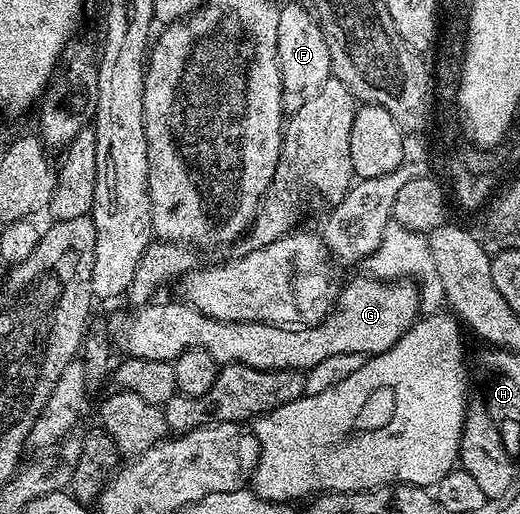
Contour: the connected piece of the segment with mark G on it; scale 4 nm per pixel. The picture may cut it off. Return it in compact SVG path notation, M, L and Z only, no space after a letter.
M369 274L356 276L348 285L339 289L336 306L324 319L316 324L303 326L285 326L283 324L263 324L262 322L222 322L218 318L210 318L193 308L187 302L180 304L156 304L149 302L133 316L116 316L109 322L112 331L110 340L124 351L125 357L146 358L147 360L176 361L183 352L191 348L204 348L210 358L214 358L217 365L245 364L254 366L258 370L271 372L286 372L289 370L307 370L318 366L325 358L334 354L362 354L365 358L376 356L380 352L390 350L402 334L416 323L421 315L419 290L410 279L379 280Z

